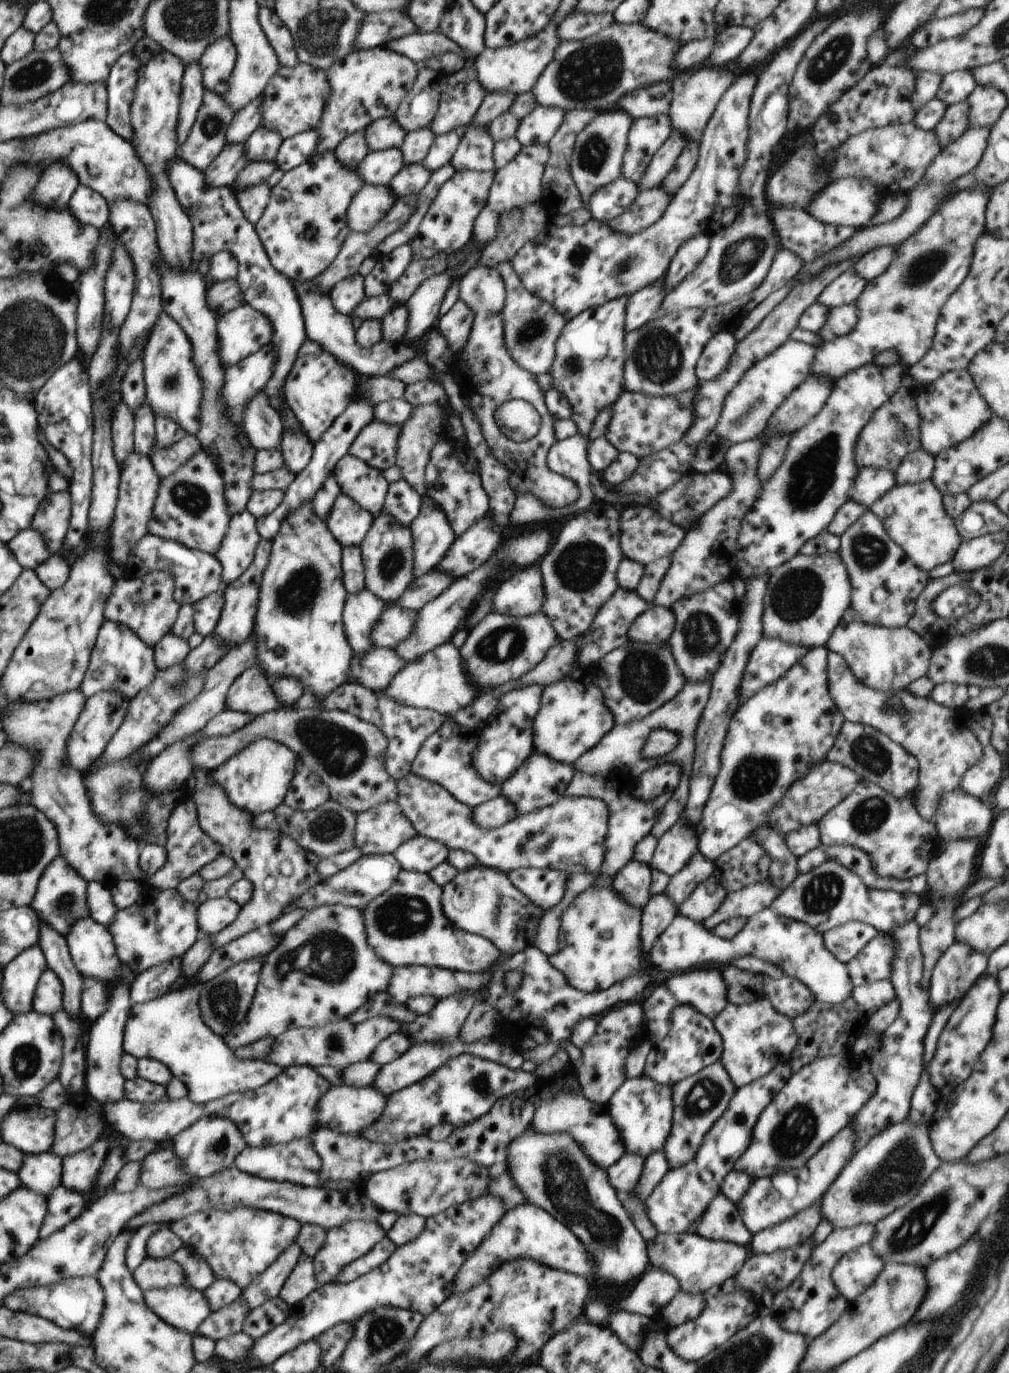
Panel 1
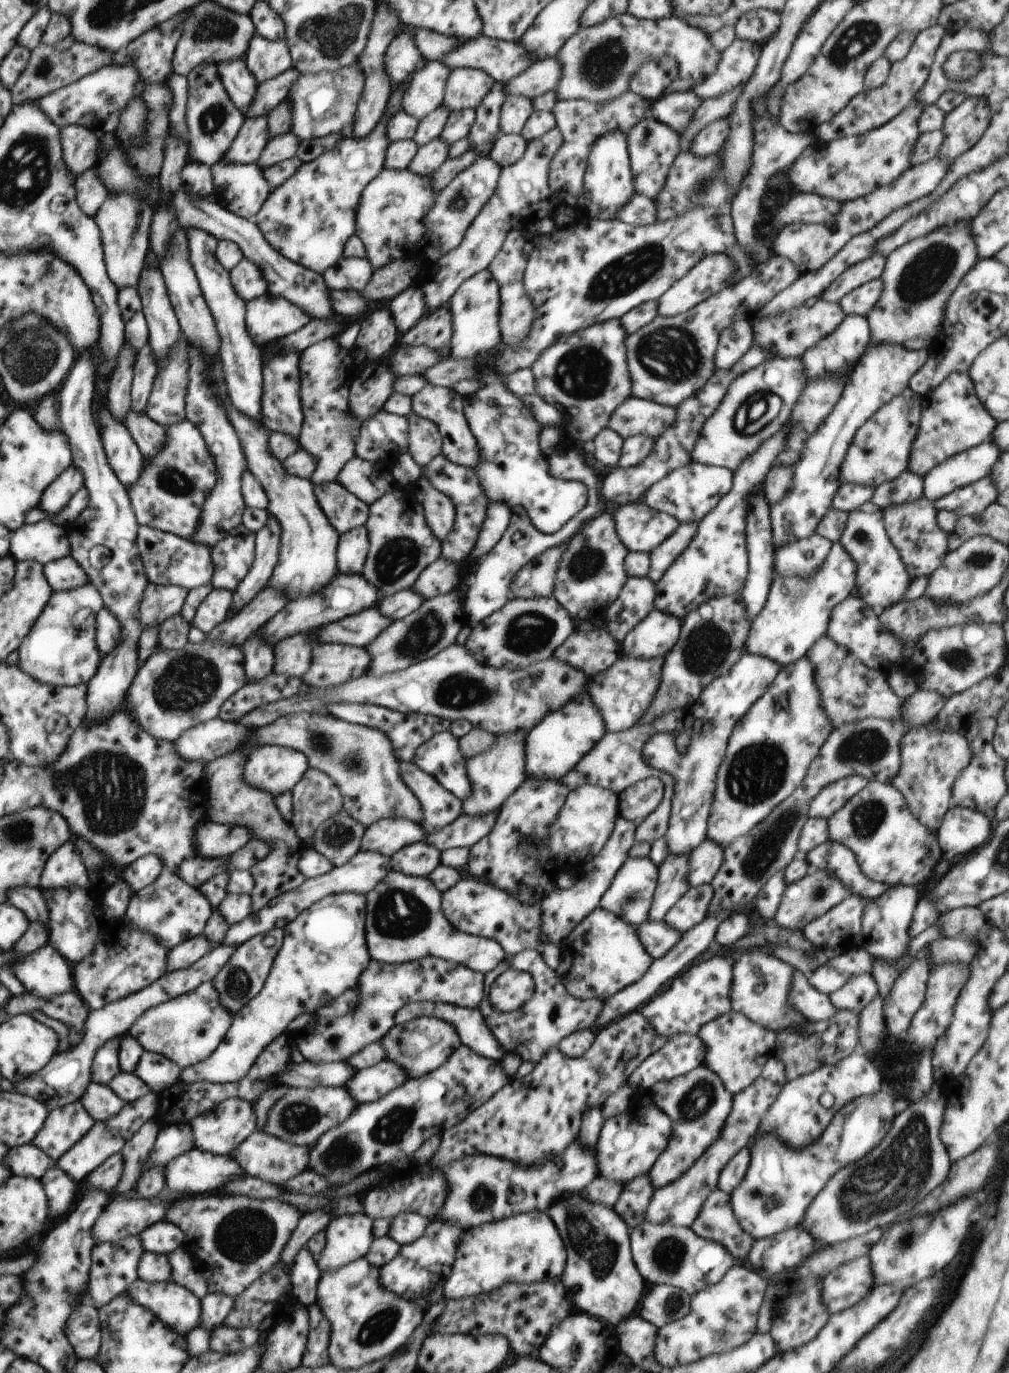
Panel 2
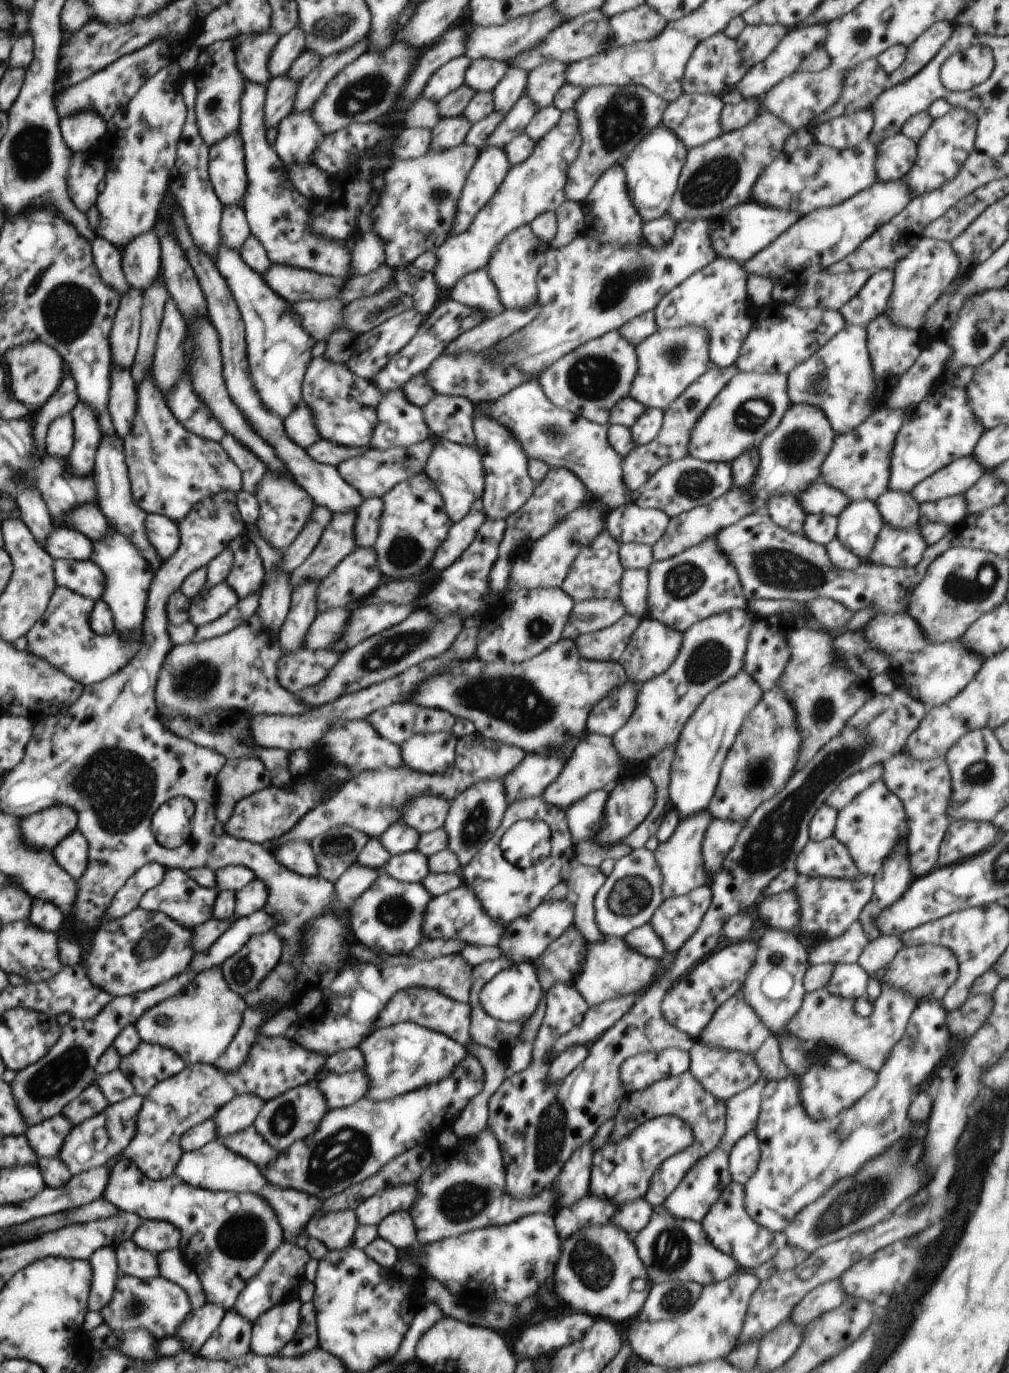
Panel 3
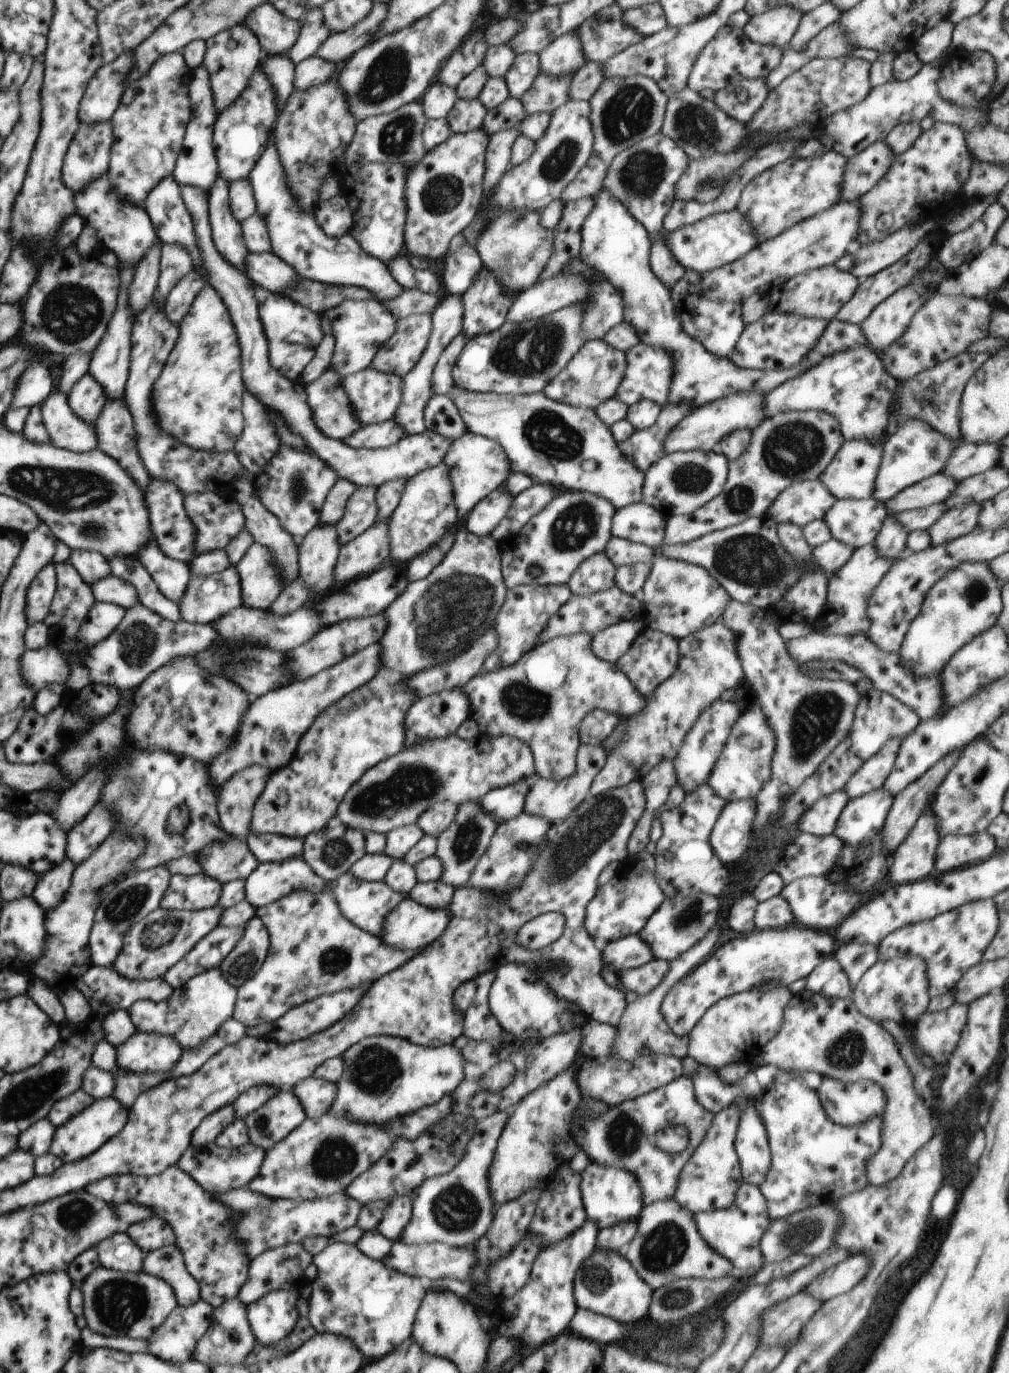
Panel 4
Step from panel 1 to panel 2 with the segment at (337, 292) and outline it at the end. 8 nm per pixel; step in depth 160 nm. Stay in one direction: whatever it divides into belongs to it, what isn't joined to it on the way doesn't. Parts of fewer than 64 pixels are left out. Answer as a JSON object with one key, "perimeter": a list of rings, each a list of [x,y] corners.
{"perimeter":[[[340,257],[322,276],[330,288],[360,292],[373,272],[374,268],[368,257]]]}

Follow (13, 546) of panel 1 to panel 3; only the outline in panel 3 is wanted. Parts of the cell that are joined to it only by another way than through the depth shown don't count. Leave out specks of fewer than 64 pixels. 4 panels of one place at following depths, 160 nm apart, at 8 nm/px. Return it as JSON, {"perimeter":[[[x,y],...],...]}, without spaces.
{"perimeter":[[[54,528],[47,539],[47,548],[53,559],[72,559],[73,561],[86,561],[94,552],[93,542],[76,529]]]}

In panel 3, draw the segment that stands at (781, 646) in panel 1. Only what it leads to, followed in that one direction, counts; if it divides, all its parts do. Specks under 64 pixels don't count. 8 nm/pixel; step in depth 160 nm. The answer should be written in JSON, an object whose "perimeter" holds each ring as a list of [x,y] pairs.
{"perimeter":[[[742,670],[707,694],[685,722],[675,744],[675,755],[669,774],[669,795],[680,819],[708,810],[726,755],[732,748],[742,723],[760,702],[763,692],[757,681]]]}

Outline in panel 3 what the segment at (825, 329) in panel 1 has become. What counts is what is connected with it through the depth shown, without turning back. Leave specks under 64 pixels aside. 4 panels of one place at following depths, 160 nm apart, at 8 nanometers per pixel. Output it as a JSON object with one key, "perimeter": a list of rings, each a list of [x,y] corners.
{"perimeter":[[[845,324],[820,350],[809,359],[795,366],[787,374],[787,393],[791,405],[807,404],[818,407],[826,415],[836,435],[848,434],[862,424],[878,404],[876,390],[880,388],[876,382],[867,343],[865,326]]]}

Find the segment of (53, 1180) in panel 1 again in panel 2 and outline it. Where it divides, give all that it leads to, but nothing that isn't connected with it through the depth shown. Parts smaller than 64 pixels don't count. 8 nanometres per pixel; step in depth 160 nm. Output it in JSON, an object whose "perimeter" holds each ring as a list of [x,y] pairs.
{"perimeter":[[[28,1143],[9,1148],[2,1164],[6,1165],[14,1175],[41,1179],[55,1162],[43,1150]]]}

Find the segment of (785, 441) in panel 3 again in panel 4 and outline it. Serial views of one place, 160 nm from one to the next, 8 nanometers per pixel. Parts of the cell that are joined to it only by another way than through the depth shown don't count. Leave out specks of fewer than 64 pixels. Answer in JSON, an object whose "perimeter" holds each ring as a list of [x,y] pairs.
{"perimeter":[[[806,409],[803,411],[792,411],[785,412],[782,414],[777,414],[771,419],[764,419],[752,432],[751,439],[749,440],[748,446],[744,452],[740,453],[738,458],[731,460],[729,462],[729,473],[727,476],[727,481],[725,482],[724,490],[712,500],[709,500],[705,505],[698,507],[694,512],[689,515],[674,515],[673,517],[668,518],[667,525],[665,528],[665,537],[663,542],[667,545],[683,545],[690,543],[705,534],[710,534],[711,532],[725,529],[729,526],[734,526],[744,522],[747,518],[760,518],[767,514],[767,510],[772,506],[773,502],[777,500],[777,496],[783,491],[789,488],[790,485],[793,485],[795,482],[802,482],[807,480],[818,479],[822,471],[830,464],[830,461],[836,456],[836,453],[839,451],[839,448],[846,442],[844,435],[842,434],[838,420],[832,414],[814,409]]]}

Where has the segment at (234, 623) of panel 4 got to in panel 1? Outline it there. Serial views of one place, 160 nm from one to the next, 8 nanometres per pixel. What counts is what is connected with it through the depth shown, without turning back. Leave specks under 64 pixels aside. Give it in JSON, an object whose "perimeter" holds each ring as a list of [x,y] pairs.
{"perimeter":[[[396,603],[388,604],[372,628],[372,642],[376,647],[396,648],[402,640],[410,636],[416,618],[418,610],[408,610]]]}

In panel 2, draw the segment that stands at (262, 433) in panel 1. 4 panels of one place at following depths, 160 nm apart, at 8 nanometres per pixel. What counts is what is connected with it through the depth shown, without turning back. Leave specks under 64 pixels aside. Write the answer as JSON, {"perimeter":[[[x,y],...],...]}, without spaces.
{"perimeter":[[[190,228],[185,229],[190,250],[190,264],[196,276],[198,276],[199,288],[210,306],[210,312],[216,320],[218,334],[222,338],[222,362],[224,362],[224,376],[230,390],[230,398],[234,404],[249,417],[261,420],[260,396],[262,396],[262,374],[260,374],[260,350],[252,344],[252,338],[246,332],[244,326],[244,302],[236,296],[232,286],[228,270],[220,264],[216,256],[217,242],[219,241],[212,234],[205,230]]]}

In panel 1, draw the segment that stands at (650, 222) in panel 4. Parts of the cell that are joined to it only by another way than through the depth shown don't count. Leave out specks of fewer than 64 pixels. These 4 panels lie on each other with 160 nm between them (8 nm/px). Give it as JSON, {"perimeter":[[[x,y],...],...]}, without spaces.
{"perimeter":[[[666,114],[632,120],[622,160],[623,178],[640,182],[656,150],[670,137],[670,118]]]}

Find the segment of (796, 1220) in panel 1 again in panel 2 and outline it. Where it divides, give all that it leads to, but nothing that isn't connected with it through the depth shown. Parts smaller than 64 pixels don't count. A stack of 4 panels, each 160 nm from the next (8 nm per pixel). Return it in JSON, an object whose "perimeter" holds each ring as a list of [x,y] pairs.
{"perimeter":[[[802,1226],[790,1227],[774,1236],[756,1239],[750,1249],[747,1264],[760,1276],[772,1278],[790,1271],[814,1250],[813,1236]]]}

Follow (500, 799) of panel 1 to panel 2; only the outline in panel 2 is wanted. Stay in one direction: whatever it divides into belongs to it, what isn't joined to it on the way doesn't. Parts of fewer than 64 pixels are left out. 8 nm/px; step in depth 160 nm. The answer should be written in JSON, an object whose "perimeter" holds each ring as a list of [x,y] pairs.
{"perimeter":[[[499,810],[485,817],[471,817],[461,813],[451,825],[426,833],[423,839],[441,851],[452,847],[470,848],[492,830],[498,812]]]}

